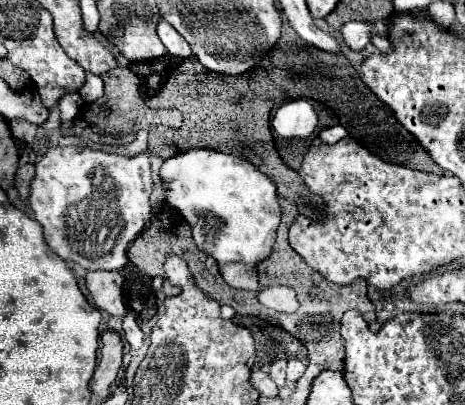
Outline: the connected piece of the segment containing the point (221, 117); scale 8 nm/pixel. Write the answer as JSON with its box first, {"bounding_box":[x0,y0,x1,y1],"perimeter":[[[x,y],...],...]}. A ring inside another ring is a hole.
{"bounding_box":[147,21,443,197],"perimeter":[[[287,21],[283,23],[281,39],[269,51],[269,55],[253,71],[247,71],[239,77],[207,71],[195,57],[185,59],[169,75],[161,91],[155,93],[153,99],[147,99],[147,105],[151,109],[181,111],[183,123],[179,129],[171,129],[165,125],[151,127],[147,149],[151,155],[169,159],[175,153],[187,151],[189,147],[213,149],[213,141],[217,141],[217,151],[237,153],[239,157],[245,157],[249,163],[261,169],[265,175],[269,175],[277,185],[279,197],[305,197],[309,195],[307,185],[301,181],[301,175],[297,171],[289,169],[281,161],[269,129],[271,109],[283,105],[289,99],[315,99],[339,111],[341,125],[347,129],[347,133],[387,163],[437,175],[443,173],[443,169],[429,157],[429,153],[425,153],[419,141],[409,135],[409,131],[401,129],[391,109],[387,111],[387,105],[367,89],[357,69],[343,55],[331,55],[305,43]],[[217,105],[221,105],[221,109],[217,109]]]}

